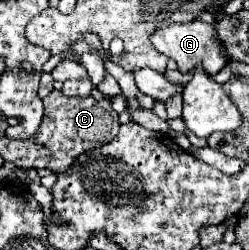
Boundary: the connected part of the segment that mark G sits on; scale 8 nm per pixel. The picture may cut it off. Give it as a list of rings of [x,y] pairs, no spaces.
[[[191,21],[191,23],[171,23],[171,25],[163,27],[163,29],[157,29],[151,35],[151,43],[153,43],[153,47],[159,53],[163,53],[169,59],[173,59],[179,65],[181,73],[189,73],[197,65],[203,63],[205,71],[209,75],[215,75],[215,73],[219,73],[227,65],[227,57],[223,57],[223,45],[217,39],[217,31],[209,23],[197,23],[197,21]]]

